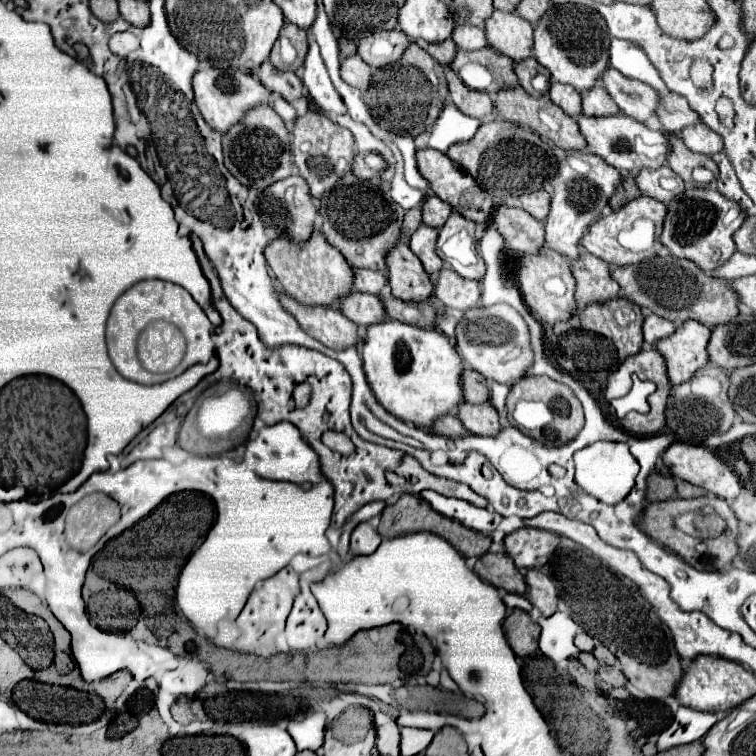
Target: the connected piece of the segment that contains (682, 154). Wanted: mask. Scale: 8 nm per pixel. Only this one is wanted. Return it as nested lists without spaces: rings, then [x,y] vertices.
[[[665,132],[665,134],[667,134],[667,140],[671,142],[671,152],[667,156],[667,162],[675,174],[679,174],[683,180],[691,180],[691,172],[695,168],[707,168],[713,174],[717,174],[717,164],[709,156],[695,154],[677,136],[673,136],[669,132]]]

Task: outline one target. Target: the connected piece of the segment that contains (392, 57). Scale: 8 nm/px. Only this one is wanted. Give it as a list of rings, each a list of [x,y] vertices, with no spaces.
[[[387,30],[365,36],[357,42],[357,54],[373,68],[387,66],[401,58],[409,40],[401,30]]]

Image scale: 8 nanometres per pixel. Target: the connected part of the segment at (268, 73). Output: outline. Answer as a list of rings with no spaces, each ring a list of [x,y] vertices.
[[[263,62],[263,66],[259,66],[255,70],[257,78],[275,94],[281,94],[287,102],[291,102],[293,98],[299,98],[303,94],[303,84],[297,78],[295,72],[283,72],[277,70],[275,66],[271,66],[271,62]]]

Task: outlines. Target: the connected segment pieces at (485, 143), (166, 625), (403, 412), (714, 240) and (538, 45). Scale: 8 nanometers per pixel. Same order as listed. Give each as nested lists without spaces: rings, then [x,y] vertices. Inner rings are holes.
[[[503,120],[481,124],[475,138],[451,146],[447,150],[447,156],[457,162],[467,174],[471,174],[475,182],[479,182],[479,186],[485,188],[493,198],[521,196],[539,190],[555,176],[557,168],[557,160],[555,156],[551,156],[551,148],[547,148],[547,142],[541,140],[539,134]]]
[[[203,492],[171,494],[149,516],[139,520],[135,526],[125,530],[121,536],[109,540],[105,548],[99,554],[95,554],[93,558],[95,574],[89,570],[85,588],[83,588],[85,602],[89,602],[91,596],[107,592],[111,588],[117,588],[117,586],[127,588],[137,596],[143,608],[141,614],[145,618],[147,628],[157,638],[169,638],[175,626],[175,608],[173,608],[175,602],[173,600],[175,600],[177,572],[183,568],[183,558],[187,562],[187,558],[191,556],[187,552],[191,548],[197,548],[205,540],[209,528],[213,528],[215,524],[215,516],[217,512],[215,512],[215,502],[211,496]],[[201,510],[205,512],[205,530],[201,528],[203,526]],[[187,530],[189,530],[189,538],[187,538]],[[97,574],[111,582],[99,578]]]
[[[393,318],[371,324],[363,340],[361,360],[379,404],[393,416],[421,428],[429,428],[443,414],[453,414],[463,400],[463,360],[455,352],[455,346],[437,330],[395,322]]]
[[[699,186],[699,188],[687,188],[679,198],[673,198],[667,202],[667,216],[663,222],[663,234],[661,244],[675,256],[675,258],[687,258],[691,262],[697,262],[697,266],[709,274],[717,266],[725,264],[735,248],[733,234],[743,224],[747,214],[741,210],[741,206],[711,186]]]
[[[551,4],[533,32],[533,56],[551,74],[553,82],[571,84],[575,90],[589,90],[607,70],[609,34],[599,12],[581,4]]]

